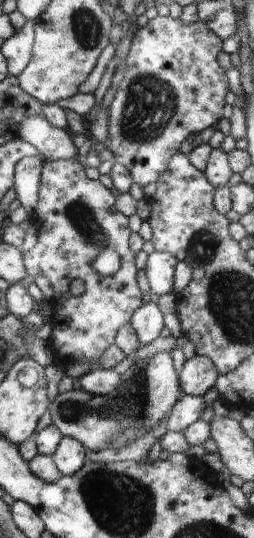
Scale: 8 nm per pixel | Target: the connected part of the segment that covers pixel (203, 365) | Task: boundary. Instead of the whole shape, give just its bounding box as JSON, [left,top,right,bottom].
[180,354,218,397]

